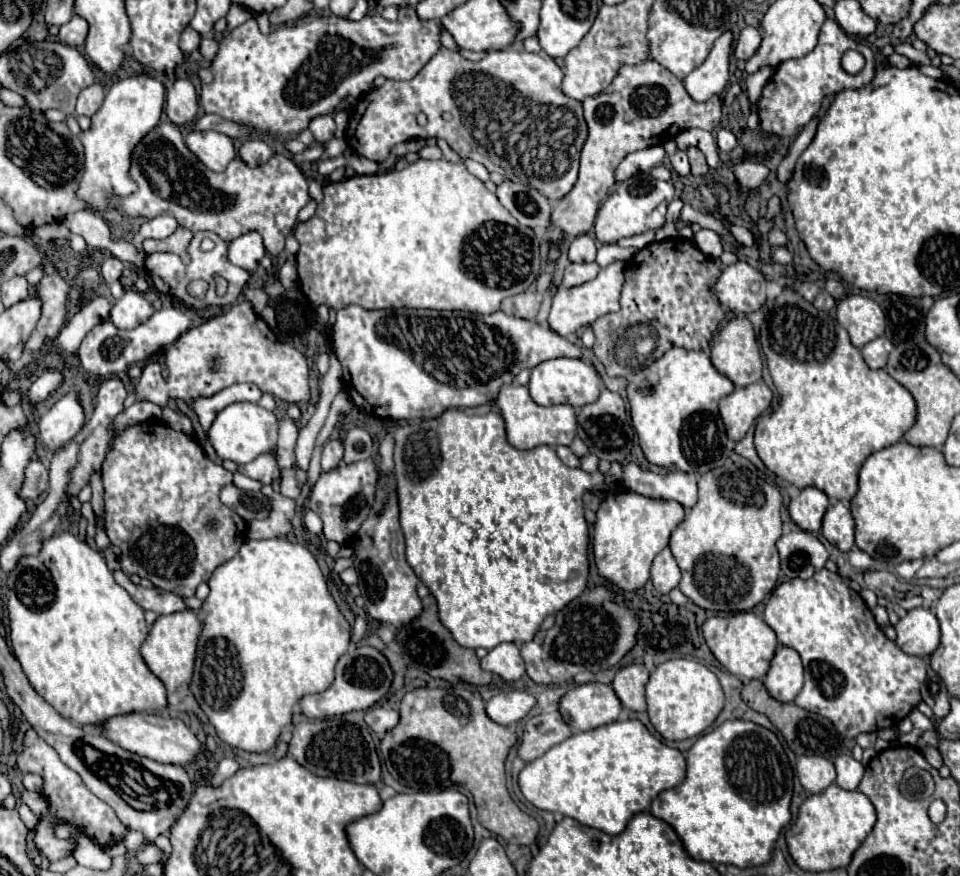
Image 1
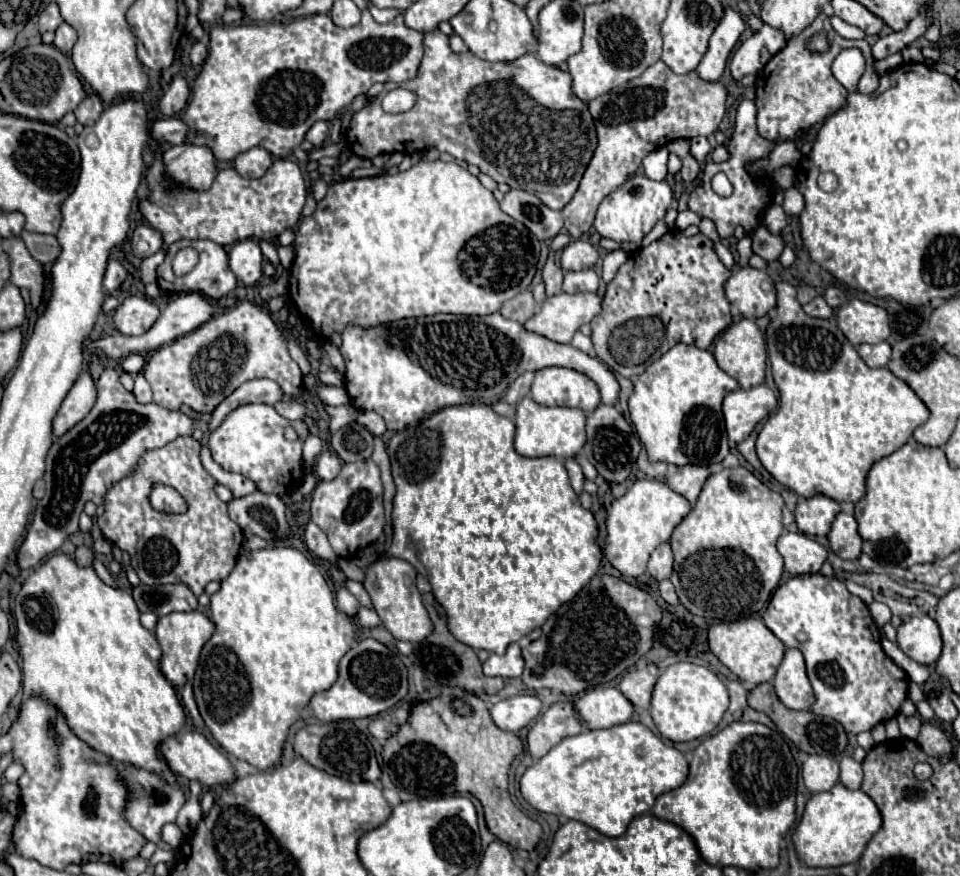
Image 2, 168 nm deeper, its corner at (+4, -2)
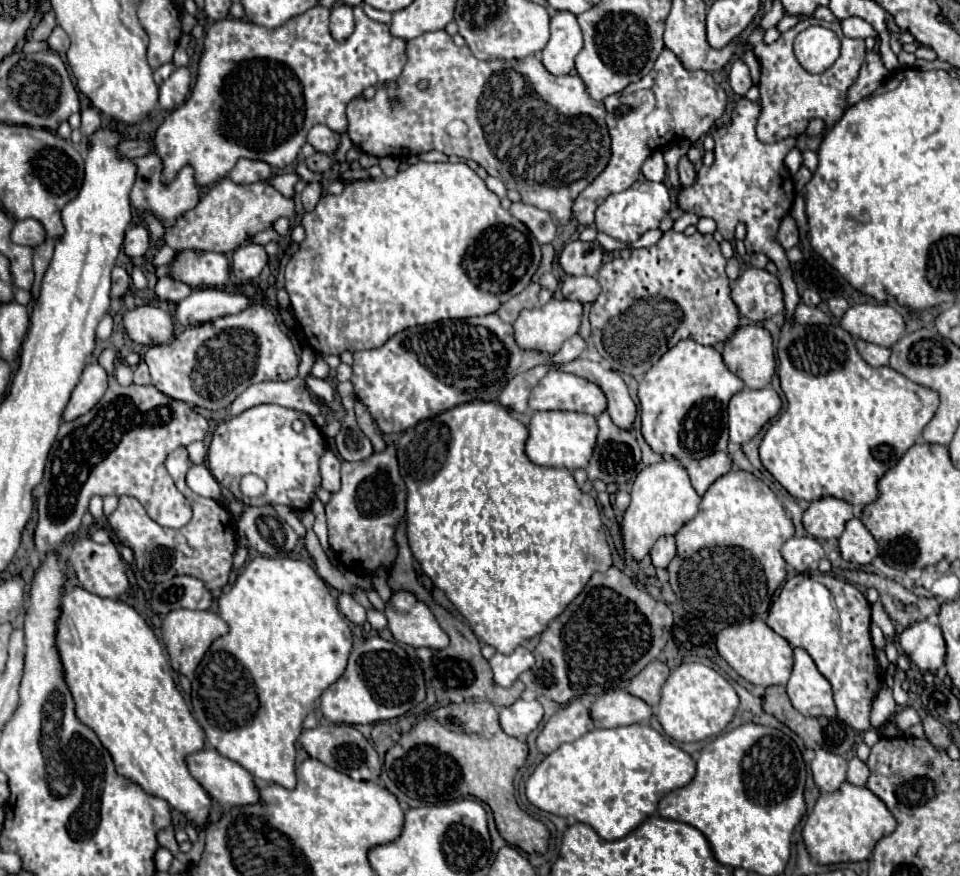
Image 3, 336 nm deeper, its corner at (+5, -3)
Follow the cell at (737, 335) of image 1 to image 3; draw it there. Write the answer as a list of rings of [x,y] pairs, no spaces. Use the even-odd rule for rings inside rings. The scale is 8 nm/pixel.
[[[746,324],[740,326],[724,344],[724,352],[722,352],[724,364],[728,366],[730,372],[734,372],[738,378],[744,380],[744,384],[748,388],[766,388],[770,386],[776,362],[774,362],[774,344],[772,344],[772,336],[770,332],[760,326],[760,324]]]

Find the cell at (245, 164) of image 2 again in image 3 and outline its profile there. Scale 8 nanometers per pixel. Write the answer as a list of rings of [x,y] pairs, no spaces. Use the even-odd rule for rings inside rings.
[[[238,160],[228,176],[236,184],[254,184],[266,180],[270,174],[272,174],[272,166],[262,160]]]

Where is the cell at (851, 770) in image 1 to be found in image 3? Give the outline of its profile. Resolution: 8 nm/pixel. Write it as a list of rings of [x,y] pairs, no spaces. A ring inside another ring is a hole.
[[[856,756],[848,762],[848,782],[854,786],[864,786],[866,778],[868,778],[868,766],[864,762],[860,762]]]

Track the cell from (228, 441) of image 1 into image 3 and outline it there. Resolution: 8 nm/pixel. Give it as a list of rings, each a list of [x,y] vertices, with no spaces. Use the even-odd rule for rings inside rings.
[[[262,404],[248,408],[246,412],[216,426],[208,446],[208,468],[220,486],[228,488],[234,498],[242,500],[244,504],[286,504],[294,510],[306,510],[316,496],[316,488],[320,486],[318,458],[322,452],[324,438],[308,414],[282,406]],[[294,420],[304,422],[302,432],[292,430]],[[246,474],[256,474],[266,482],[266,492],[260,498],[248,498],[242,494],[240,480]]]

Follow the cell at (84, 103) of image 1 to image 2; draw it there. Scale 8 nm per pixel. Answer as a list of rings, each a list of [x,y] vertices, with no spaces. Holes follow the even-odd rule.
[[[93,93],[93,95],[87,95],[87,97],[81,101],[81,105],[75,109],[77,121],[79,121],[81,125],[85,125],[85,127],[95,125],[101,113],[103,113],[103,103],[101,103],[101,99],[99,99],[95,93]]]

